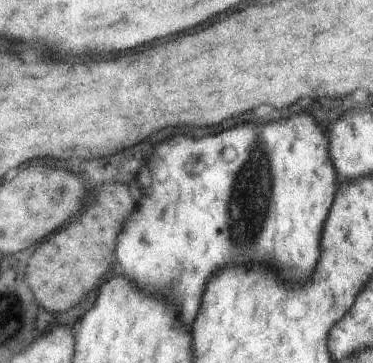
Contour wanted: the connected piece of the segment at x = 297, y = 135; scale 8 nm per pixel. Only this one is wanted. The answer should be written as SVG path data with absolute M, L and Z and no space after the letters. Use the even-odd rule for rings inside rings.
M307 112L301 114L293 114L289 118L283 120L275 120L269 124L241 124L235 128L229 128L225 132L217 132L216 134L203 136L203 138L191 138L191 136L177 136L171 138L167 142L157 144L153 156L147 162L147 168L151 172L151 186L143 188L143 194L139 198L139 206L136 206L135 212L130 214L125 221L125 230L121 230L121 234L117 236L117 268L129 276L130 281L143 286L144 291L155 293L164 299L169 299L178 312L178 319L187 328L191 326L199 312L202 296L205 287L208 284L211 274L229 264L229 262L261 262L265 266L275 266L279 268L287 278L291 278L293 282L299 282L301 278L307 278L307 274L311 274L311 270L317 264L319 258L319 242L321 242L321 232L323 232L323 224L327 218L327 212L333 204L333 196L337 192L337 172L334 169L330 152L327 150L329 146L329 138L327 132L315 122L315 118ZM195 164L205 164L205 170L195 175Z

